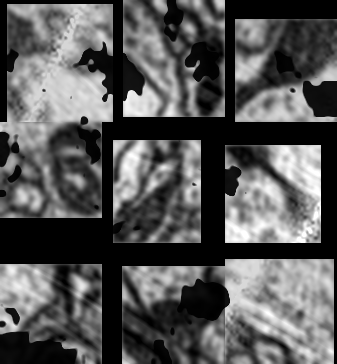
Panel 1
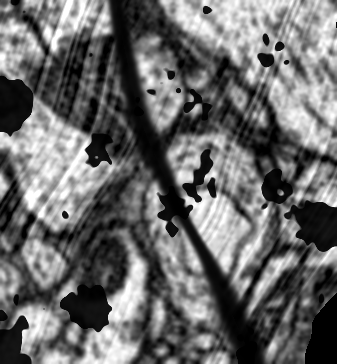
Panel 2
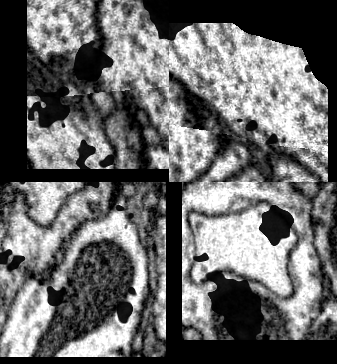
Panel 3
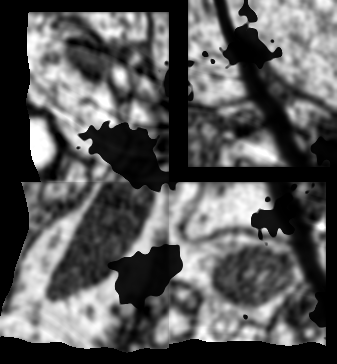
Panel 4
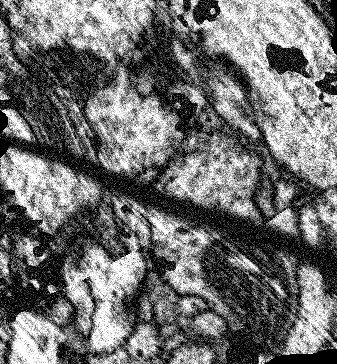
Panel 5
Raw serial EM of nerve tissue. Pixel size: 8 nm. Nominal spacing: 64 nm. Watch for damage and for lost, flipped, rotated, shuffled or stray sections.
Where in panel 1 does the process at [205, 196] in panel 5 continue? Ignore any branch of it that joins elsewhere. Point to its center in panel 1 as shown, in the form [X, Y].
[75, 185]

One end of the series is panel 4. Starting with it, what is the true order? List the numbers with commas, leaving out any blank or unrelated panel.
4, 3, 1, 2, 5

